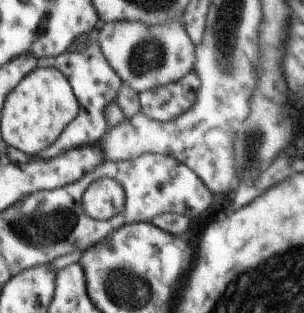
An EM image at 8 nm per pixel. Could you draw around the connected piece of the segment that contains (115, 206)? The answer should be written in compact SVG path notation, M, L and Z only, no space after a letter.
M111 178L92 182L82 197L84 210L93 219L111 220L120 216L128 205L122 184Z

